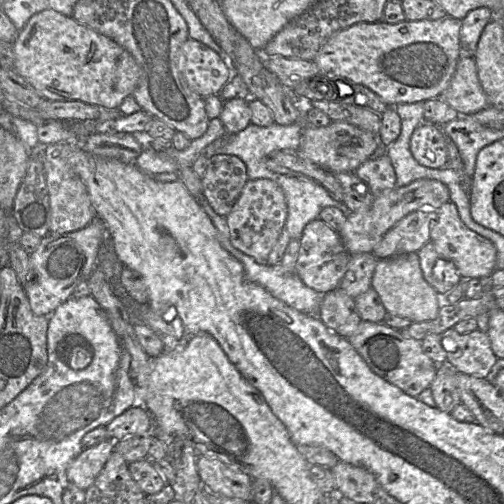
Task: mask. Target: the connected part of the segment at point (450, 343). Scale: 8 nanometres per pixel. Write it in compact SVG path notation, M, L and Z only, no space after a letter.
M450 328L441 334L447 362L454 370L478 378L487 378L497 356L491 348L488 333L479 329L460 334Z

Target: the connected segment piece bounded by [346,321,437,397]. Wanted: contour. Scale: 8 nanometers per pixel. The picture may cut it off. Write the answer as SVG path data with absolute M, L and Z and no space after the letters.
M361 321L355 332L346 339L375 374L410 396L417 397L431 386L436 377L437 364L425 354L421 341L405 337L382 322Z

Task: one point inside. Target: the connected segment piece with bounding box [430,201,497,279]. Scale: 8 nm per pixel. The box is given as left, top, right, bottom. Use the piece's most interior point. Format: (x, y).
(474, 256)

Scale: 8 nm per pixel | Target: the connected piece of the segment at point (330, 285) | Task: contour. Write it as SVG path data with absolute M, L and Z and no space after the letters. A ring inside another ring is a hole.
M317 218L305 226L299 242L300 247L294 273L307 287L322 294L337 289L350 260L350 254L339 233Z

